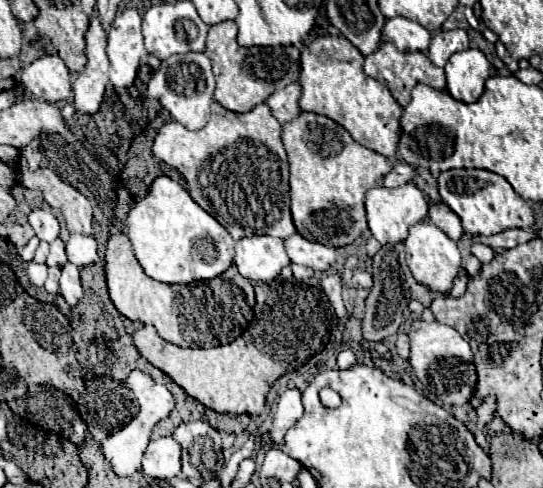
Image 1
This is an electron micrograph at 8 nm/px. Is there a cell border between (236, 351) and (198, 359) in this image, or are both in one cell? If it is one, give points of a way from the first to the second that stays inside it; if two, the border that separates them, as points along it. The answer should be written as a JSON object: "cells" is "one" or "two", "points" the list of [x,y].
{"cells":"one","points":[[219,359]]}

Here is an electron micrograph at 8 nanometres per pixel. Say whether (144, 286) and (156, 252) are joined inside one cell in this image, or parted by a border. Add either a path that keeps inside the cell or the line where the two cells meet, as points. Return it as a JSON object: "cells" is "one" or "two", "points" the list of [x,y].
{"cells":"two","points":[[122,230],[129,237],[135,256],[145,274],[153,278],[153,280],[163,282]]}

